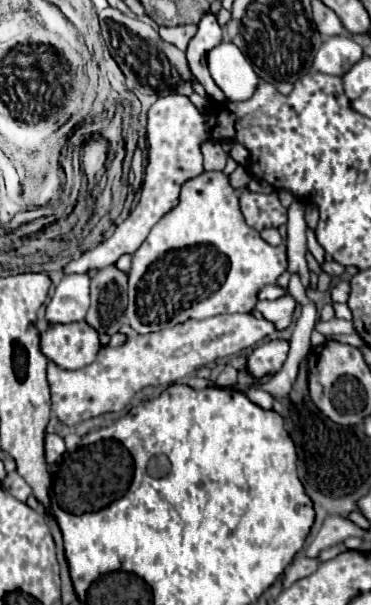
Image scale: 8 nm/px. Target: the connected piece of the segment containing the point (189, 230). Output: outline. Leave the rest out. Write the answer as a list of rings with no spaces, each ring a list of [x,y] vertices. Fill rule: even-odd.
[[[203,172],[193,180],[185,180],[177,208],[171,208],[151,228],[145,242],[133,254],[127,318],[137,334],[149,334],[183,324],[189,318],[203,320],[227,312],[251,312],[257,302],[257,292],[267,284],[275,284],[285,270],[285,244],[271,246],[259,236],[257,230],[245,224],[239,210],[239,196],[229,184],[229,176],[223,172]]]

